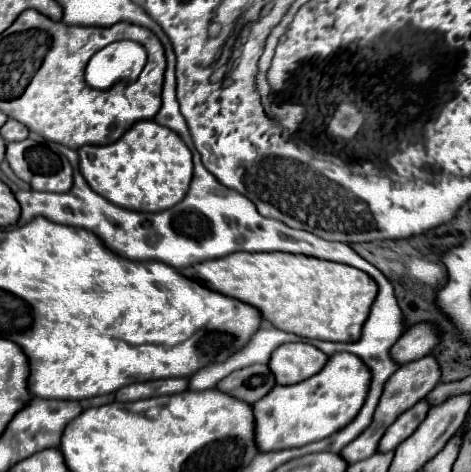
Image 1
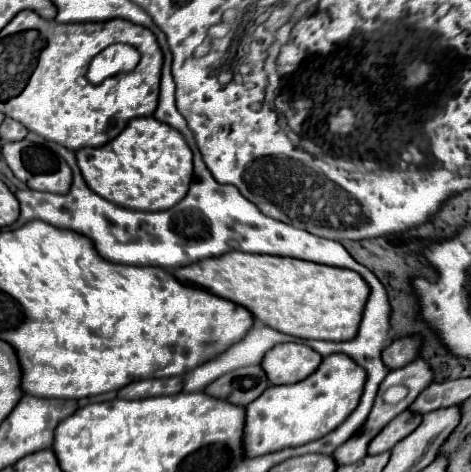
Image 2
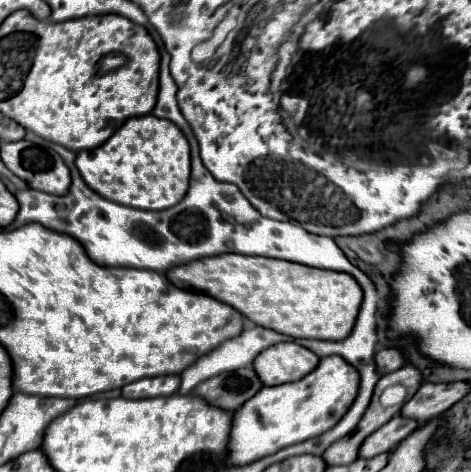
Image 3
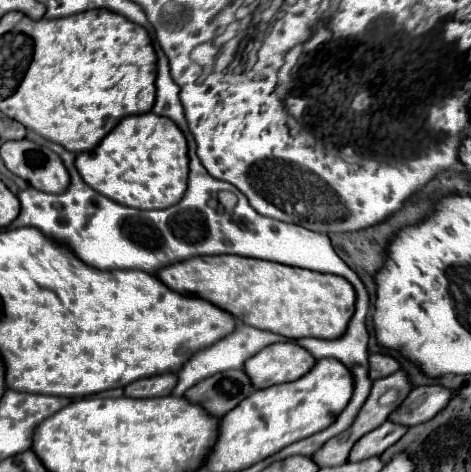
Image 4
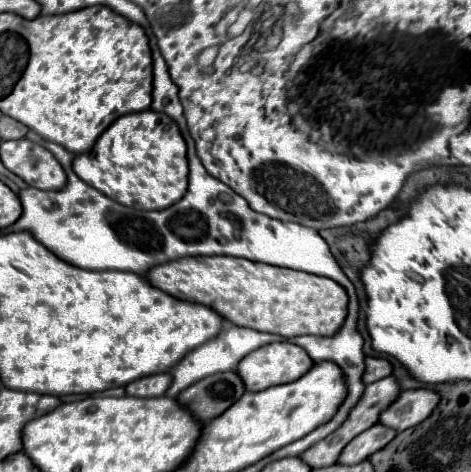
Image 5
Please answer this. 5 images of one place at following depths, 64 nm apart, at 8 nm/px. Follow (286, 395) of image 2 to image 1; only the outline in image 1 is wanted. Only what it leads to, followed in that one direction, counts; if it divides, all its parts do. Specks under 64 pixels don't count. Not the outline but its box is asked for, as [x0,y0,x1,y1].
[252,354,370,452]

